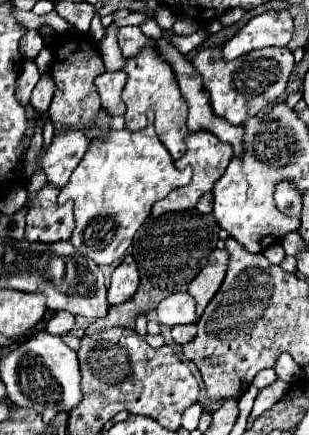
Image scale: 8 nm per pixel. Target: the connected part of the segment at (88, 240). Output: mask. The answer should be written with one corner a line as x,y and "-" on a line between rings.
151,124
143,130
137,130
137,132
129,132
125,128
111,130
103,142
91,144
83,162
71,174
69,184
65,188
61,188
61,192
59,192
59,198
57,198
59,204
65,204
67,200
75,202
75,232
71,234
71,244
79,252
83,252
83,256
91,258
99,266
117,262
125,254
125,250
129,248
137,228
149,216
153,202
165,198
173,188
189,184
189,180
191,180
191,168
177,170
173,166
171,154
159,142
155,128
151,128

